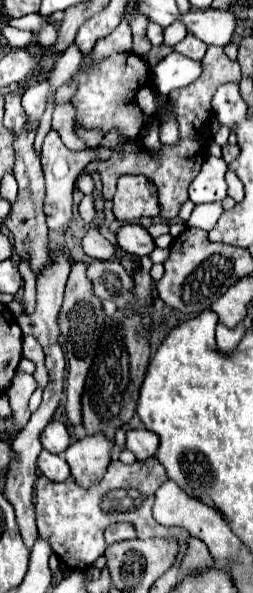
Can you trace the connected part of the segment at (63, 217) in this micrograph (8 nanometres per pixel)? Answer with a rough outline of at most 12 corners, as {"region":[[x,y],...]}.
{"region":[[59,134],[45,136],[47,226],[65,234],[79,172],[107,160],[109,148],[73,152]]}

